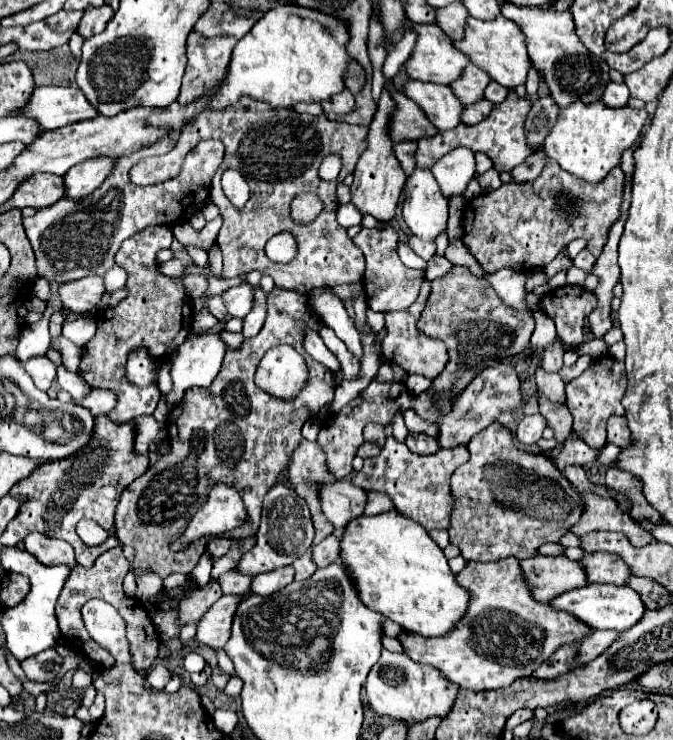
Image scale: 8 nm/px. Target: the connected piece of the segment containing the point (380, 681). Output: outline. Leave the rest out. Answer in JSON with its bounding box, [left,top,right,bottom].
[366,650,458,724]

